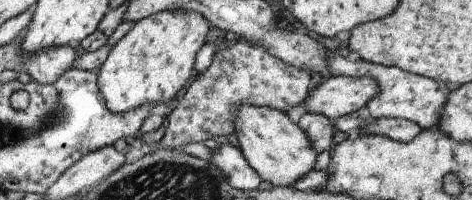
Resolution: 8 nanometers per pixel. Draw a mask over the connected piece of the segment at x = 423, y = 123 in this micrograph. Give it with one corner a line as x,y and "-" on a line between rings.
327,49
329,59
329,70
332,76
350,76
374,78
381,87
377,96
367,101
366,113
371,119
378,118
402,118
413,121
423,130
438,129
441,122
441,113
446,105
452,87
444,80
435,80
426,76
410,73
400,69
398,66
385,66
373,64
362,59
348,61
334,51

